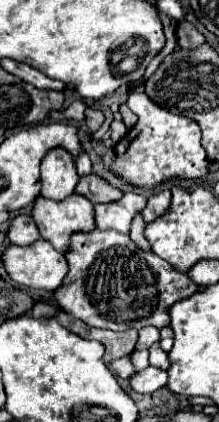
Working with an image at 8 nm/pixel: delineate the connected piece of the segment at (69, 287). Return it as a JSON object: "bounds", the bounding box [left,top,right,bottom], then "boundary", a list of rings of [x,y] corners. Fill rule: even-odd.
{"bounds":[54,229,198,331],"boundary":[[[94,229],[90,233],[74,233],[70,247],[70,253],[66,253],[70,271],[64,285],[54,291],[54,299],[62,311],[90,327],[140,331],[142,327],[152,325],[162,329],[168,327],[168,307],[198,291],[198,285],[188,273],[174,271],[170,263],[156,253],[142,251],[128,235],[118,231]]]}

